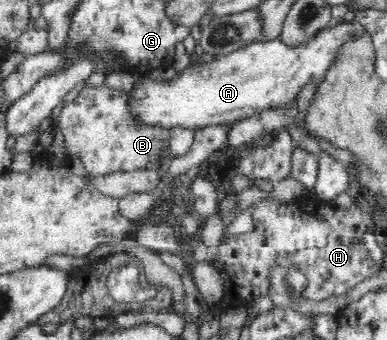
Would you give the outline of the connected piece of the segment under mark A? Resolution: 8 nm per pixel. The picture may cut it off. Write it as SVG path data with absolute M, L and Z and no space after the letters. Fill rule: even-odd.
M340 22L318 29L297 45L290 45L280 36L254 41L227 55L186 67L171 80L151 80L146 76L130 91L130 105L138 121L148 125L164 125L167 129L173 126L189 129L201 129L208 125L228 126L262 114L264 110L286 110L297 102L302 88L308 84L317 87L322 84L342 46L365 31L362 23Z

